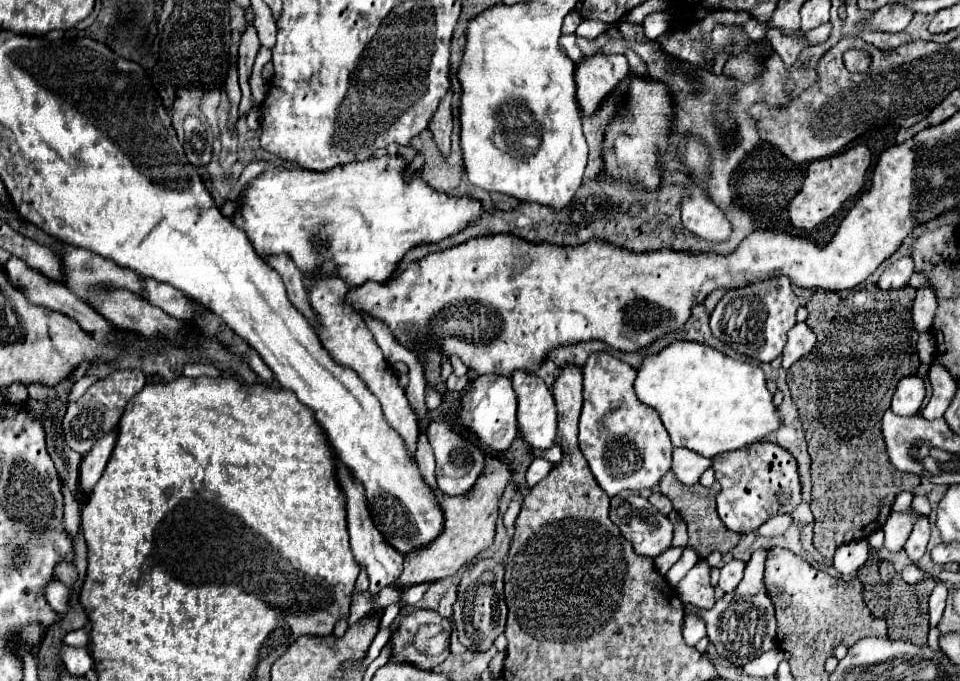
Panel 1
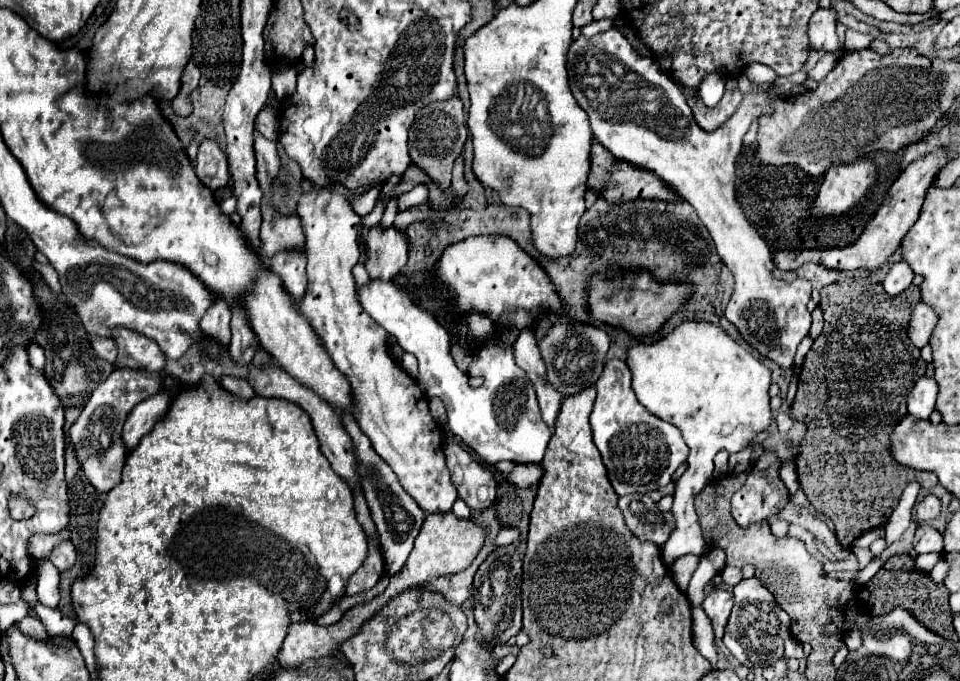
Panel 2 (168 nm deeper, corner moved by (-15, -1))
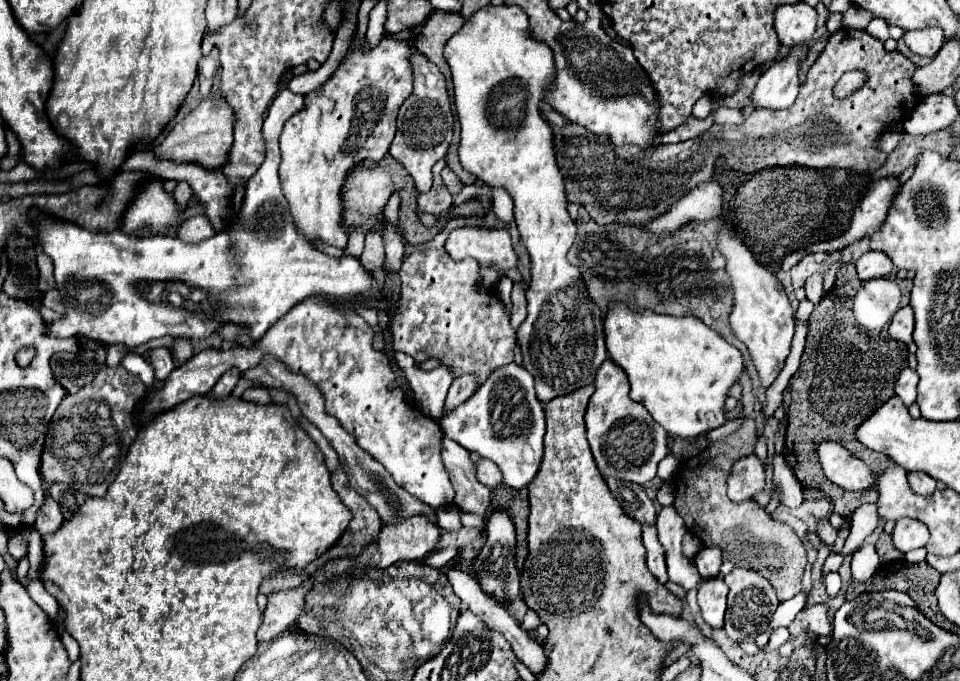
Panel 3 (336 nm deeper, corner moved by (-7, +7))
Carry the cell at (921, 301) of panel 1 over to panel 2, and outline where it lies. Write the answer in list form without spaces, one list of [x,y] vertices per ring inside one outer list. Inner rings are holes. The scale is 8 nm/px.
[[[917,303],[917,307],[913,309],[911,315],[911,327],[909,327],[909,337],[917,347],[923,347],[929,343],[931,339],[931,331],[935,329],[937,323],[937,315],[933,311],[931,305],[927,303]]]

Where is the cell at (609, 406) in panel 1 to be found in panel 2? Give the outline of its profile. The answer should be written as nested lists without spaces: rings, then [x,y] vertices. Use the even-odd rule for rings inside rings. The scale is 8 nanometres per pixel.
[[[611,359],[605,363],[603,375],[595,383],[597,399],[591,413],[593,441],[603,457],[609,481],[617,495],[649,493],[665,487],[677,467],[687,461],[689,447],[681,431],[663,419],[651,415],[635,397],[631,387],[631,371],[625,361]]]

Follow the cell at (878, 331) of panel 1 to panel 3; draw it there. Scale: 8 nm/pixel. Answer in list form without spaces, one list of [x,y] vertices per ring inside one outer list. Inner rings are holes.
[[[855,265],[841,267],[835,287],[827,295],[823,295],[821,303],[809,317],[809,333],[801,357],[801,367],[791,379],[791,407],[785,431],[787,451],[783,451],[783,457],[793,469],[799,483],[803,487],[821,489],[831,501],[833,511],[839,515],[851,515],[859,505],[875,503],[877,493],[873,489],[853,493],[827,481],[815,455],[815,443],[833,439],[841,443],[849,453],[863,459],[875,471],[891,467],[891,459],[887,459],[883,453],[867,449],[855,439],[855,429],[881,403],[895,395],[895,379],[907,367],[907,345],[897,343],[895,339],[885,335],[885,331],[869,331],[855,321],[853,295],[859,291],[859,287],[861,279],[855,273]]]

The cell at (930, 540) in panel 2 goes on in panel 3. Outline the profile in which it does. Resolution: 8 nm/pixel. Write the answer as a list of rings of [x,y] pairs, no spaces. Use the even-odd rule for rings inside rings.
[[[899,519],[895,523],[891,537],[893,537],[893,545],[901,553],[907,553],[907,551],[925,547],[925,543],[929,539],[929,529],[923,523],[919,523],[917,519]]]

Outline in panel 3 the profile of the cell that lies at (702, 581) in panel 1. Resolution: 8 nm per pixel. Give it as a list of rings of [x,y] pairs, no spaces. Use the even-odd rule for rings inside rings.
[[[721,577],[701,581],[697,599],[699,599],[703,619],[713,629],[723,629],[723,615],[725,615],[725,601],[727,601],[725,581]]]

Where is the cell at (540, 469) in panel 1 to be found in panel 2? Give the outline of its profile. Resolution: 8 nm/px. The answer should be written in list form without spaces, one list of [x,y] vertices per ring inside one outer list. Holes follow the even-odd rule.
[[[529,463],[529,465],[517,465],[513,473],[507,475],[507,479],[517,485],[517,487],[529,487],[529,485],[539,485],[539,479],[543,477],[541,465]]]

